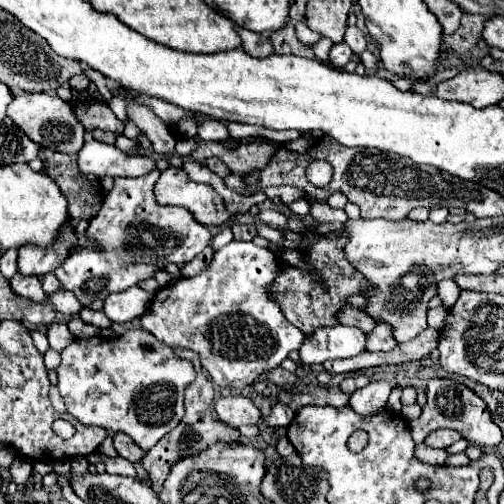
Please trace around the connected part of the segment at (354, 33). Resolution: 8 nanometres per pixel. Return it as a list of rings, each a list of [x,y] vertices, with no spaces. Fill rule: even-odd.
[[[348,27],[348,29],[346,29],[344,43],[350,45],[350,49],[352,49],[354,53],[358,53],[358,55],[366,49],[366,37],[364,37],[364,33],[362,33],[358,27]]]

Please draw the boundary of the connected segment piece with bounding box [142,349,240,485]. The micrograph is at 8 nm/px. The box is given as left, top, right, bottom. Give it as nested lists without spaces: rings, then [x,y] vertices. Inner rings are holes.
[[[174,349],[176,357],[178,359],[186,359],[194,365],[196,369],[196,379],[186,387],[186,393],[184,393],[184,417],[182,421],[178,423],[176,429],[172,429],[166,437],[162,437],[148,453],[146,457],[142,459],[142,465],[144,469],[148,471],[148,479],[152,483],[158,483],[162,485],[166,481],[166,473],[170,473],[170,465],[174,465],[174,461],[186,457],[186,455],[194,455],[194,453],[200,453],[202,449],[206,449],[208,445],[212,445],[214,441],[226,441],[226,443],[236,443],[240,439],[240,433],[234,429],[234,427],[228,427],[228,425],[222,425],[212,409],[214,409],[214,387],[212,387],[212,381],[206,377],[202,365],[200,365],[200,359],[194,351],[190,349]]]

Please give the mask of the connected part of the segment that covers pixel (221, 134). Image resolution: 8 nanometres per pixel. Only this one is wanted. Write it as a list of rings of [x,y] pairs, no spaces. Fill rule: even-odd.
[[[214,119],[204,121],[204,123],[198,127],[198,135],[200,135],[200,139],[204,139],[204,141],[226,141],[226,139],[230,139],[226,125],[224,125],[222,121],[218,123],[218,121],[214,121]]]

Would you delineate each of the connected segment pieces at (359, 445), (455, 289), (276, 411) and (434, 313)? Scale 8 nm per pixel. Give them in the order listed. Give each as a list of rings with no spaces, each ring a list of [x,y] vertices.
[[[363,430],[354,432],[348,439],[347,445],[352,452],[360,452],[368,443],[368,435]]]
[[[452,279],[444,280],[438,283],[437,294],[446,309],[450,309],[455,304],[460,296],[460,292],[461,289]]]
[[[278,403],[278,405],[274,405],[272,413],[266,417],[266,423],[272,427],[286,427],[286,425],[290,425],[292,419],[294,419],[292,409],[284,403]]]
[[[434,307],[428,311],[428,325],[436,331],[440,331],[444,327],[444,321],[446,321],[446,309],[444,307]]]

